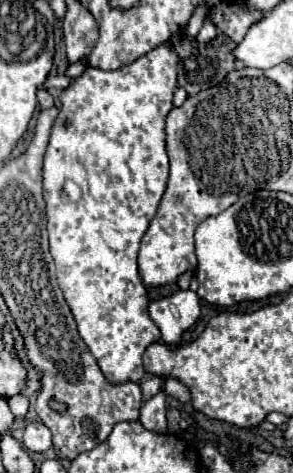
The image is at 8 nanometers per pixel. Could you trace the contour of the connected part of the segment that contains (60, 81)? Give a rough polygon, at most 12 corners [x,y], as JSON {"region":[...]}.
{"region":[[65,75],[48,77],[40,89],[66,88],[71,78]]}

